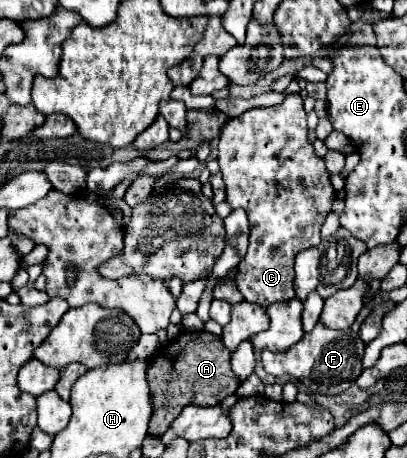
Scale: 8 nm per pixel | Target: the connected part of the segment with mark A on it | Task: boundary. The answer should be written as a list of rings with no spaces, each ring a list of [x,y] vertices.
[[[182,331],[174,343],[162,345],[150,359],[150,369],[148,369],[148,381],[152,385],[152,401],[154,401],[154,413],[150,419],[150,435],[162,435],[168,425],[180,415],[180,411],[186,405],[216,405],[224,397],[234,395],[240,379],[234,375],[230,369],[230,351],[224,349],[224,343],[220,337],[210,335],[206,331]]]

